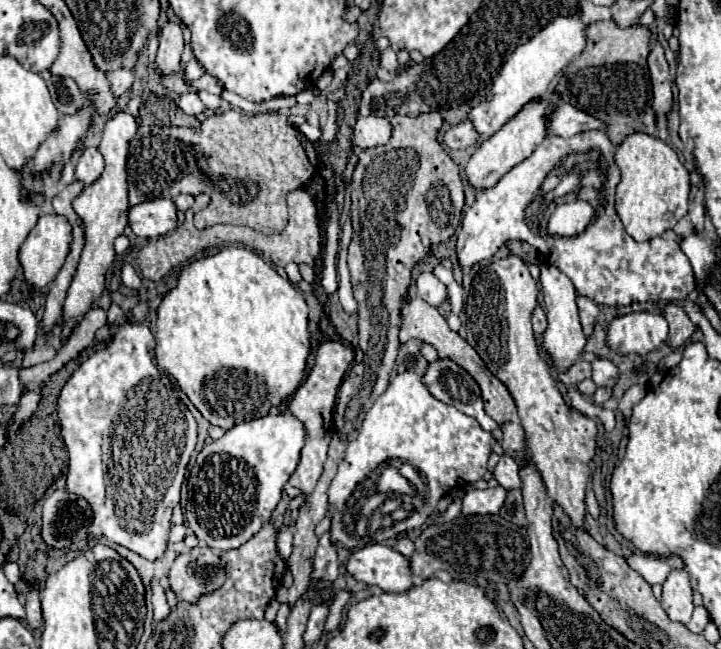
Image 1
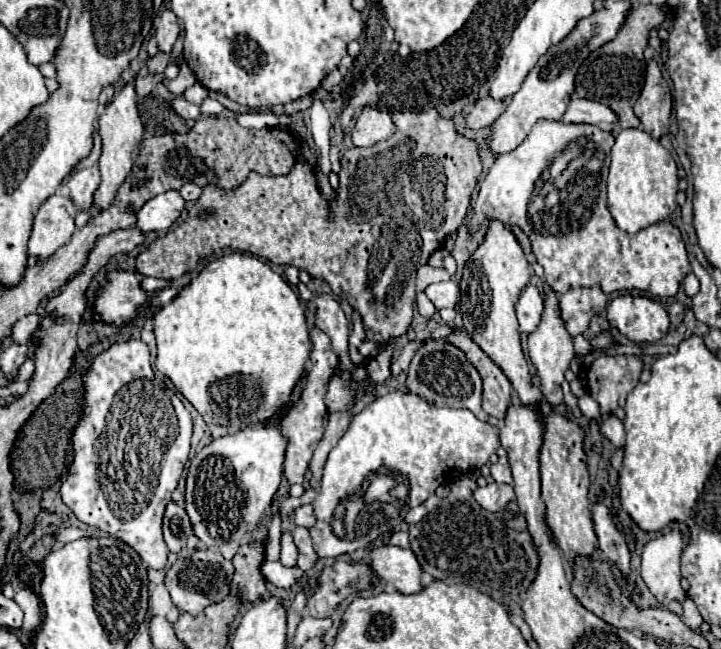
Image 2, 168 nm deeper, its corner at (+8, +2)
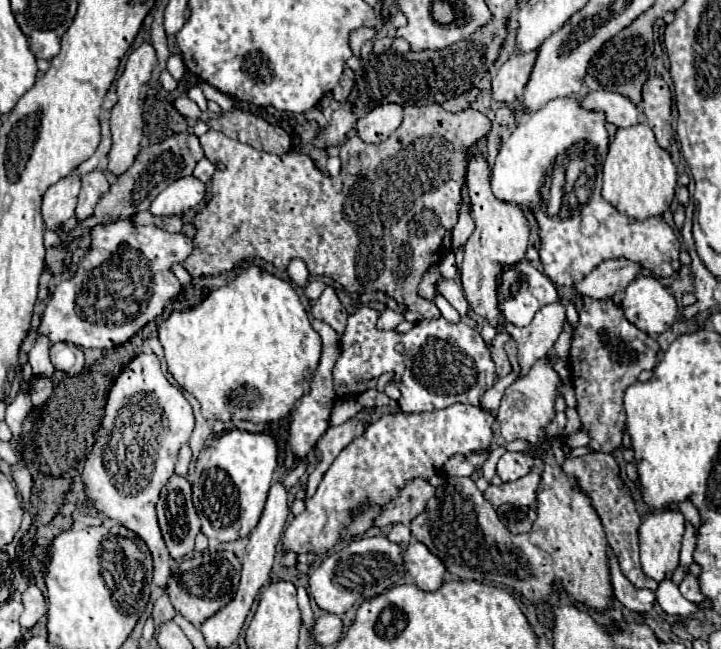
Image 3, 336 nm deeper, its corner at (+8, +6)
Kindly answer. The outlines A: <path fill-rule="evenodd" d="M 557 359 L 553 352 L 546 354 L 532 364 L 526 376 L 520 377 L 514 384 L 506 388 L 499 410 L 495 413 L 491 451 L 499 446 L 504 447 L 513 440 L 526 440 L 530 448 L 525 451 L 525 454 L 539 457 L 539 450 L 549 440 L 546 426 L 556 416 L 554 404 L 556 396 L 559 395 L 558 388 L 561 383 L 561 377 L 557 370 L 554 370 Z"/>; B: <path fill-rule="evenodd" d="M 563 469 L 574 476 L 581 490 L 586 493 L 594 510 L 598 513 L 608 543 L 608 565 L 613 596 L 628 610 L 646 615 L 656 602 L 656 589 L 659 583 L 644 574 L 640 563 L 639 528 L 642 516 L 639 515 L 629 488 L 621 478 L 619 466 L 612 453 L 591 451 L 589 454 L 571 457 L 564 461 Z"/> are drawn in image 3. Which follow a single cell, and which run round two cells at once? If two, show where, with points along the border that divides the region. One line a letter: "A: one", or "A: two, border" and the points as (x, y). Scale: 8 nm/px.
A: one
B: two, border (608, 550), (617, 558), (621, 571), (637, 587), (645, 587), (655, 592)

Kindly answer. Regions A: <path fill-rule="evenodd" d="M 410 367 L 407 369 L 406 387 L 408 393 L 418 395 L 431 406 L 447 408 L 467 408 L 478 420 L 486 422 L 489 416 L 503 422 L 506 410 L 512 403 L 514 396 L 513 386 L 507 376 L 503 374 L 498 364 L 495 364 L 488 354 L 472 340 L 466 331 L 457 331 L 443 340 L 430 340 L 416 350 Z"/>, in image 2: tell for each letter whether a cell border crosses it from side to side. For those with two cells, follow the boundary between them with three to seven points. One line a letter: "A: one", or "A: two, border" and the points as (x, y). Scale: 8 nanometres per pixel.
A: two, border (445, 338), (465, 354), (478, 372), (482, 383), (482, 408), (489, 415)

